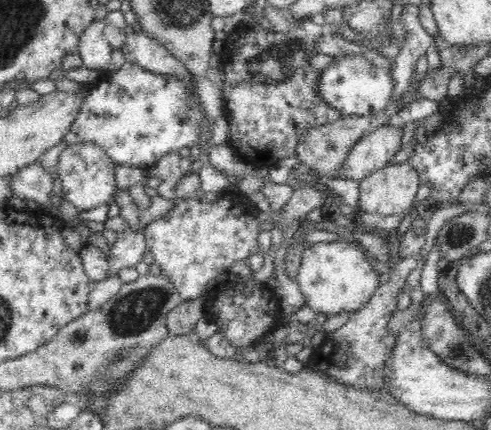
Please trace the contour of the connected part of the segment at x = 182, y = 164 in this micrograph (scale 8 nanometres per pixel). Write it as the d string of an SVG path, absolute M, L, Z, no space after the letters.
M166 154L162 156L153 166L149 168L150 177L160 180L156 187L157 195L174 200L178 198L176 188L178 182L190 173L190 165L193 160L180 154Z

